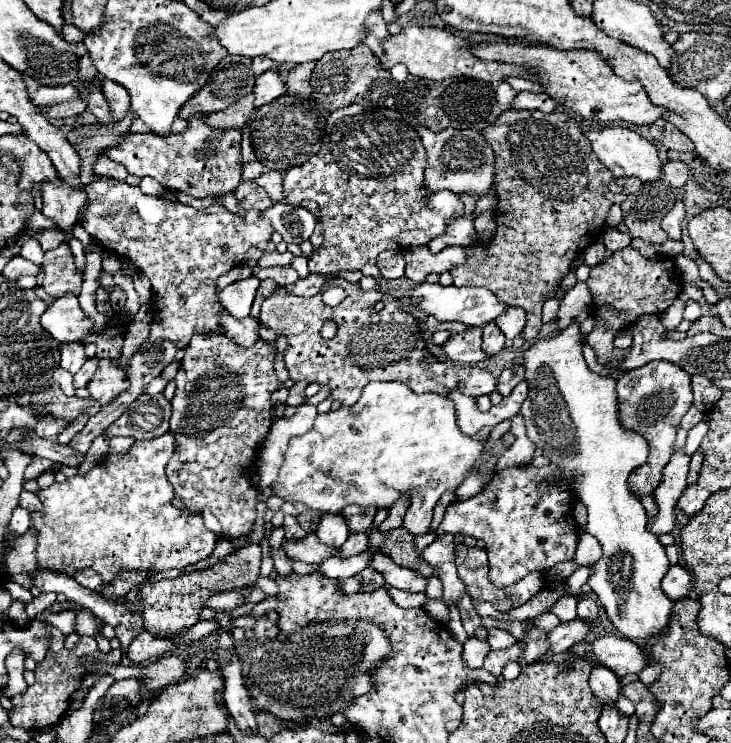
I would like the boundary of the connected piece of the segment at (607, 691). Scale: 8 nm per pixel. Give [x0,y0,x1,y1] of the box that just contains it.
[590,661,620,705]

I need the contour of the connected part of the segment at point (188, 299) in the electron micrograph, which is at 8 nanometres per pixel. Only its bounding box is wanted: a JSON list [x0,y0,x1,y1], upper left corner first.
[82,177,274,349]

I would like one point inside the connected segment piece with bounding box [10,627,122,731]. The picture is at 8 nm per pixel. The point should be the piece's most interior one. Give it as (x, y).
(60, 673)

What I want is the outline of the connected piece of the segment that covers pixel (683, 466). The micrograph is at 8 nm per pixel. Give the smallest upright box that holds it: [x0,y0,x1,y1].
[646,449,690,535]

